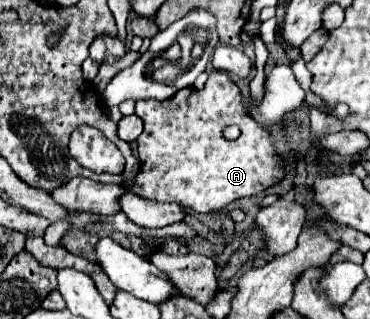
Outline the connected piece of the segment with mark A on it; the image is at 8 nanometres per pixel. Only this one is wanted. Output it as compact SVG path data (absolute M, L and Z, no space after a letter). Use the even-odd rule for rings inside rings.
M212 71L204 89L180 89L172 99L166 101L138 101L136 115L144 121L144 131L138 137L138 155L140 155L140 173L136 179L130 179L132 191L146 199L154 199L160 203L180 203L184 207L194 209L196 213L212 213L236 199L252 197L278 179L282 179L282 161L278 159L268 131L260 127L250 115L242 111L240 91L236 85L230 85L230 77L224 71ZM228 125L240 127L240 137L236 141L228 141L222 131Z

